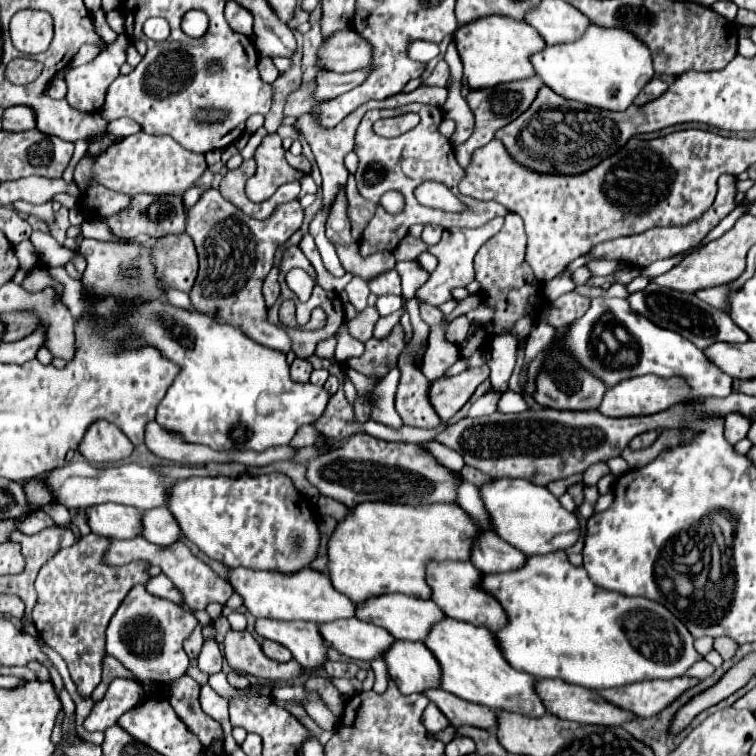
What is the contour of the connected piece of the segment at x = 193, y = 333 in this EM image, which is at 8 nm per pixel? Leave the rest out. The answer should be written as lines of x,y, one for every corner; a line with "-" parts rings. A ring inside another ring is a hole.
147,302
147,306
139,306
139,314
143,314
143,322
135,330
143,334
143,342
159,348
163,356
183,368
157,408
157,422
181,432
187,442
207,444
219,452
235,448
263,452
269,446
289,444
299,426
315,424
324,412
329,396
321,386
293,382
285,354
263,348
239,328
163,302
-
261,394
275,398
277,410
261,414
257,410

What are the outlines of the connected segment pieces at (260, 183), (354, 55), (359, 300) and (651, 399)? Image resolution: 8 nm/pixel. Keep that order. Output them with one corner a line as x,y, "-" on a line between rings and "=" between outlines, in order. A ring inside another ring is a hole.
269,134
255,150
257,172
247,182
247,196
253,202
263,202
277,192
279,186
299,180
303,172
295,170
285,160
285,148
277,134
=
343,30
339,34
331,36
331,42
325,42
319,48
319,66
327,66
327,70
331,72
351,72
351,70
359,70
369,66
369,62
373,60
373,46
359,36
355,30
=
363,282
363,286
347,286
345,288
347,296
349,296
349,302
357,308
357,310
365,310
367,308
367,296
371,294
369,292
369,286
=
645,374
645,376
637,376
631,378
627,382
621,382
619,386
611,388
605,392
603,402
599,406
599,412
611,418
621,418
621,416
649,416
649,414
657,414
663,412
671,406
675,406
677,402
681,402
685,396
691,394
691,386
687,384
687,380
675,376
675,378
661,378
655,374

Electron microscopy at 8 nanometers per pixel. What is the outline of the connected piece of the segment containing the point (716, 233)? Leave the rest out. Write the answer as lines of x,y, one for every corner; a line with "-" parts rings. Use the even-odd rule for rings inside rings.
737,206
737,208
735,208
735,210
733,210
733,212
731,212
731,214
729,214
729,216
727,216
727,218
725,218
717,228
715,228
715,230
711,230
711,236
707,236
703,242
707,244
709,240
715,240
715,238
723,236
723,234
725,234
725,232
727,232
735,222
737,222
737,218
741,218
741,216
743,216
743,212
741,212
741,208

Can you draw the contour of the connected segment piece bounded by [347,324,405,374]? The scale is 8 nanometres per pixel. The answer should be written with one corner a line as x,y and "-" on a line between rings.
397,324
391,334
383,340
371,338
365,342
365,354
359,358
349,358
349,366
361,374
387,374
397,366
399,350
405,346
405,330

